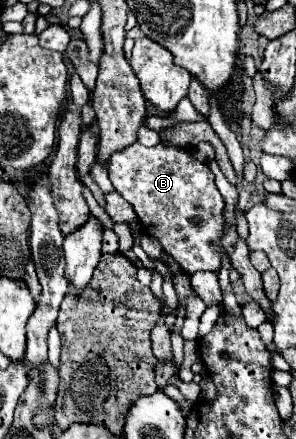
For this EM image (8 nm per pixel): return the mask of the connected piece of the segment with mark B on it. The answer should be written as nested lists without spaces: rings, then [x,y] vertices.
[[[134,142],[110,156],[110,180],[136,210],[146,234],[154,236],[162,244],[164,252],[168,252],[188,276],[198,270],[220,270],[220,250],[216,248],[216,240],[224,232],[224,198],[214,184],[214,174],[208,164],[196,160],[188,148],[178,148],[164,142],[146,148],[140,142]]]

